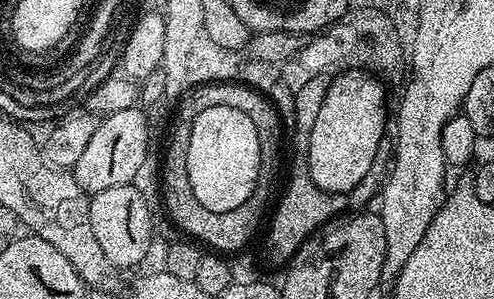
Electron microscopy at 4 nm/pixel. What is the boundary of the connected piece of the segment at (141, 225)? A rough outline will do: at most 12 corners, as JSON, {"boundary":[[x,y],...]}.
{"boundary":[[133,183],[89,198],[91,231],[114,270],[139,264],[153,213]]}

